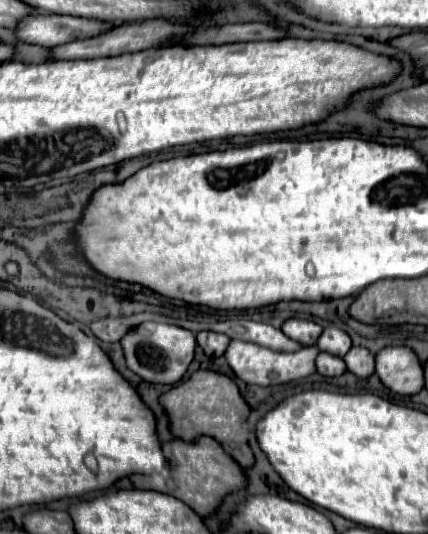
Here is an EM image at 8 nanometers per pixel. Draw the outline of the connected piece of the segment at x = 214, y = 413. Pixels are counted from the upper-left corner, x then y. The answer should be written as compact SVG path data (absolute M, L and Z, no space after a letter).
M195 370L189 380L171 388L169 392L163 392L159 402L169 416L169 428L173 436L191 442L197 436L207 434L215 438L223 446L223 450L241 466L247 468L253 464L253 454L243 434L243 422L247 418L249 406L243 402L237 384L231 378L211 370Z

